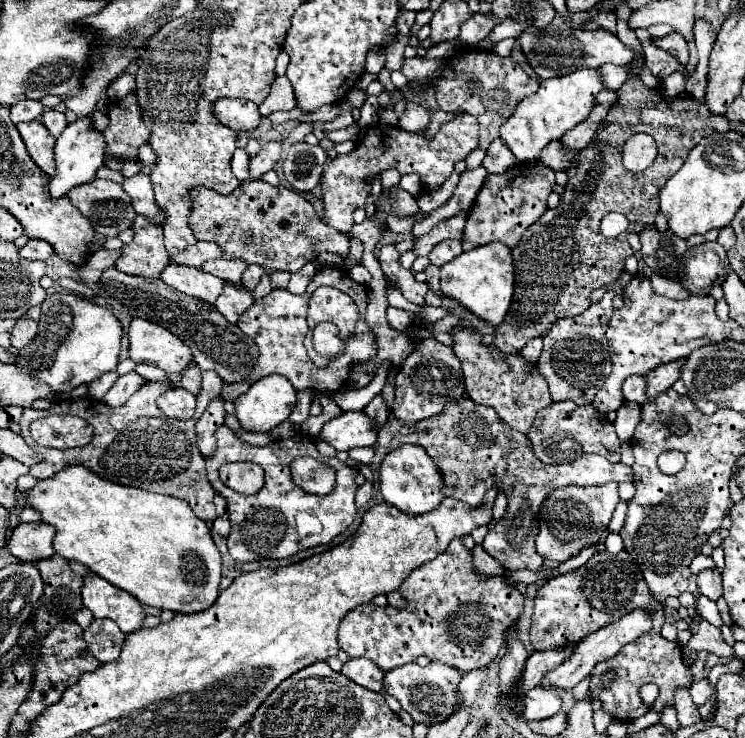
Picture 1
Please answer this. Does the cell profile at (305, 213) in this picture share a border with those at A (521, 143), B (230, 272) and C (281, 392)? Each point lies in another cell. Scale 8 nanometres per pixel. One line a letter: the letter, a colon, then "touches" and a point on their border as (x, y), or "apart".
A: apart
B: touches (237, 257)
C: apart

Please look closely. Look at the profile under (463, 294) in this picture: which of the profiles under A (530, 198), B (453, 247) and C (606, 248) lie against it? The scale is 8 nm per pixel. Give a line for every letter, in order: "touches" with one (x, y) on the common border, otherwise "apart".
A: touches (488, 244)
B: touches (451, 259)
C: touches (513, 287)

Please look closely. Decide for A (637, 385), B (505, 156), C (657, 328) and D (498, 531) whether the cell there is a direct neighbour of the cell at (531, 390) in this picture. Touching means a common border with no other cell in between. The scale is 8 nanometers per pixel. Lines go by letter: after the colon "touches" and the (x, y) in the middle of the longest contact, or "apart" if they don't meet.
A: apart
B: apart
C: apart
D: touches (512, 427)

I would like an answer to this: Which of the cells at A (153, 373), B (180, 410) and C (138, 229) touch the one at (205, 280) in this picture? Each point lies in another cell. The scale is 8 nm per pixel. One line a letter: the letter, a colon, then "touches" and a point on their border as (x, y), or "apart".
A: apart
B: apart
C: touches (162, 268)

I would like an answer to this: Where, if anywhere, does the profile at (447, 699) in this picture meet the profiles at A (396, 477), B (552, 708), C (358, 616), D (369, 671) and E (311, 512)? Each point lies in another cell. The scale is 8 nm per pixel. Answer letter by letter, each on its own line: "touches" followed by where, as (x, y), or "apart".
A: apart
B: apart
C: touches (448, 665)
D: touches (382, 682)
E: apart

